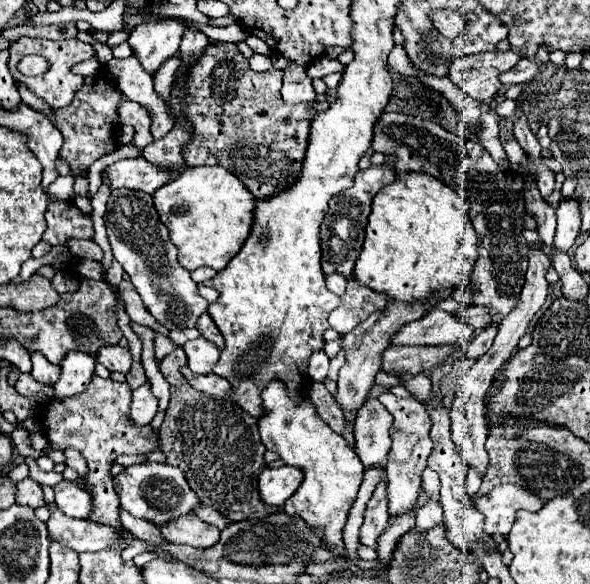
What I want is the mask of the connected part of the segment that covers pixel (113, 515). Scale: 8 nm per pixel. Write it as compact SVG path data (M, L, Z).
M92 376L92 382L88 384L86 392L82 392L82 396L74 396L70 400L50 400L48 406L44 406L46 414L42 416L44 434L54 444L54 448L74 448L84 456L88 464L88 474L82 478L94 500L88 520L118 530L122 530L124 526L120 522L120 504L114 490L114 476L110 474L114 460L122 454L150 454L160 448L158 430L154 430L150 424L136 426L132 422L130 396L132 390L126 382L114 382L110 378L102 380L98 376Z

